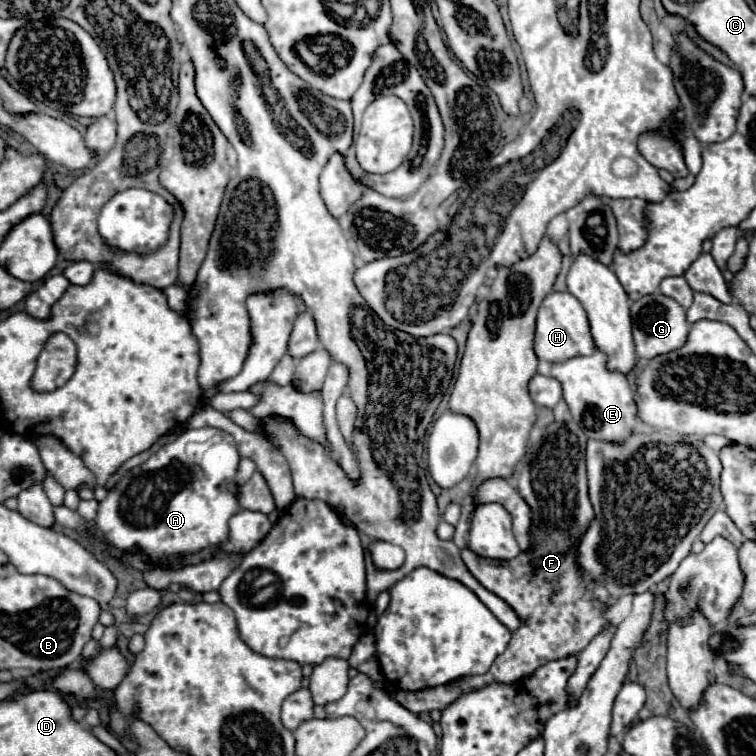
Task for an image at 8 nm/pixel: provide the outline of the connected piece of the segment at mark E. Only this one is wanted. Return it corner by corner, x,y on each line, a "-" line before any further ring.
594,351
588,357
574,357
562,363
550,365
550,375
558,379
564,387
564,401
568,403
574,421
586,437
600,441
624,441
636,427
636,403
630,381
620,371
610,371
606,367
606,353

